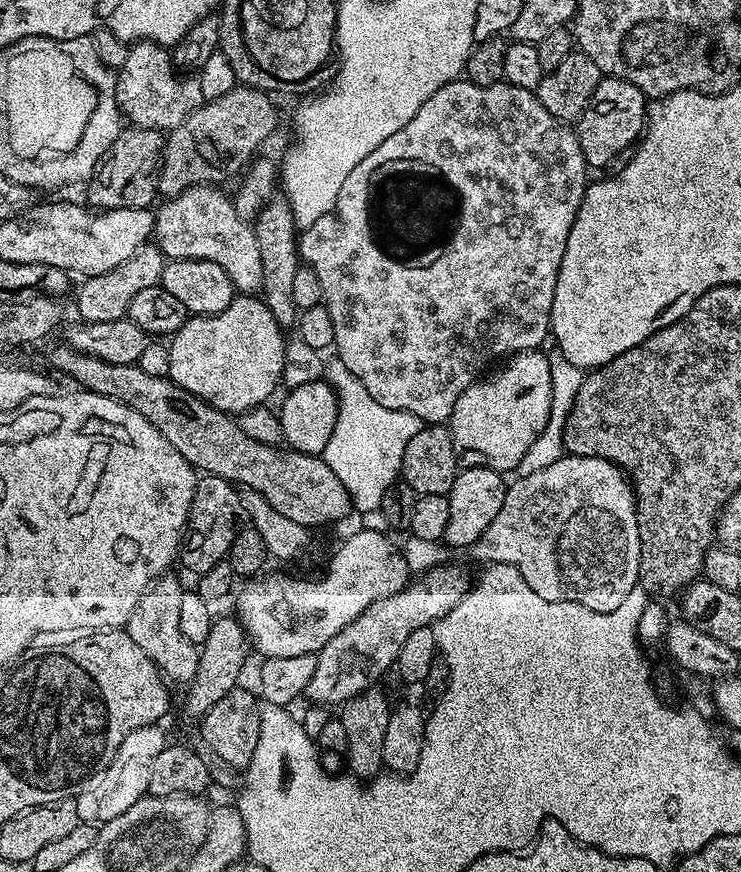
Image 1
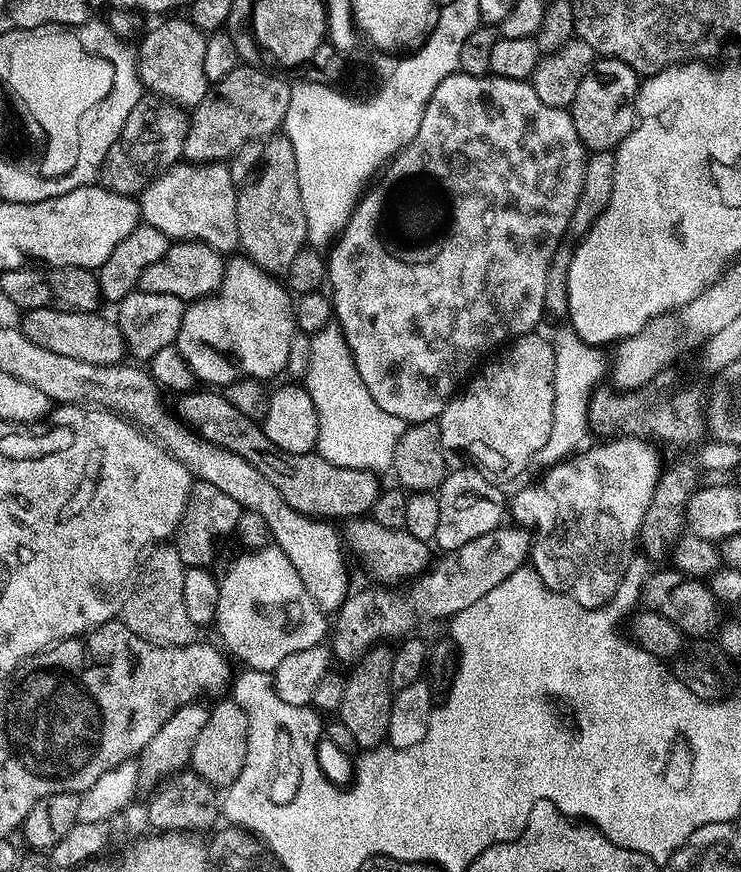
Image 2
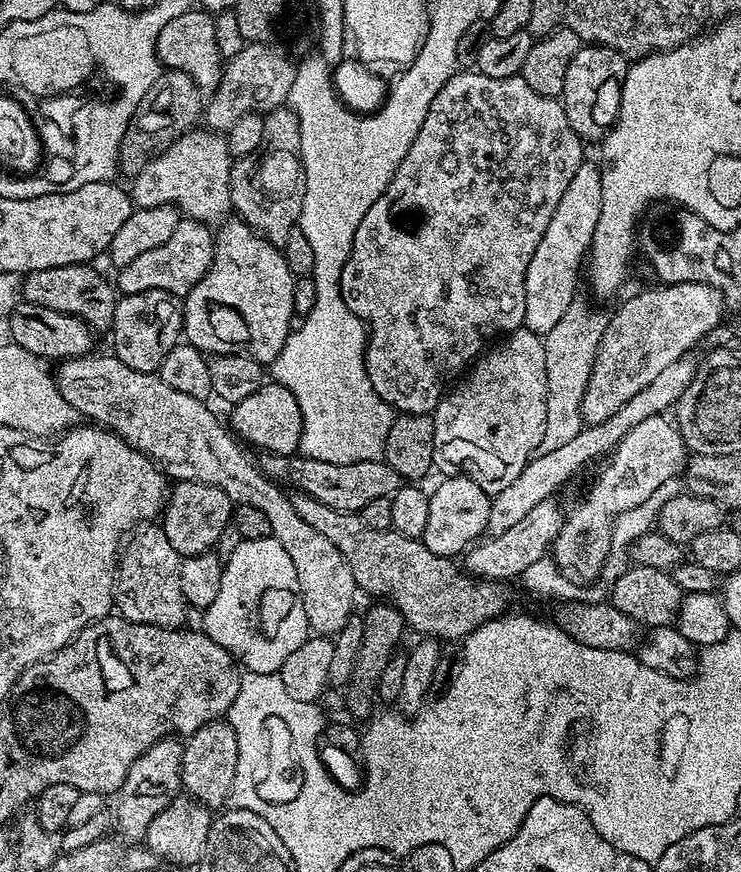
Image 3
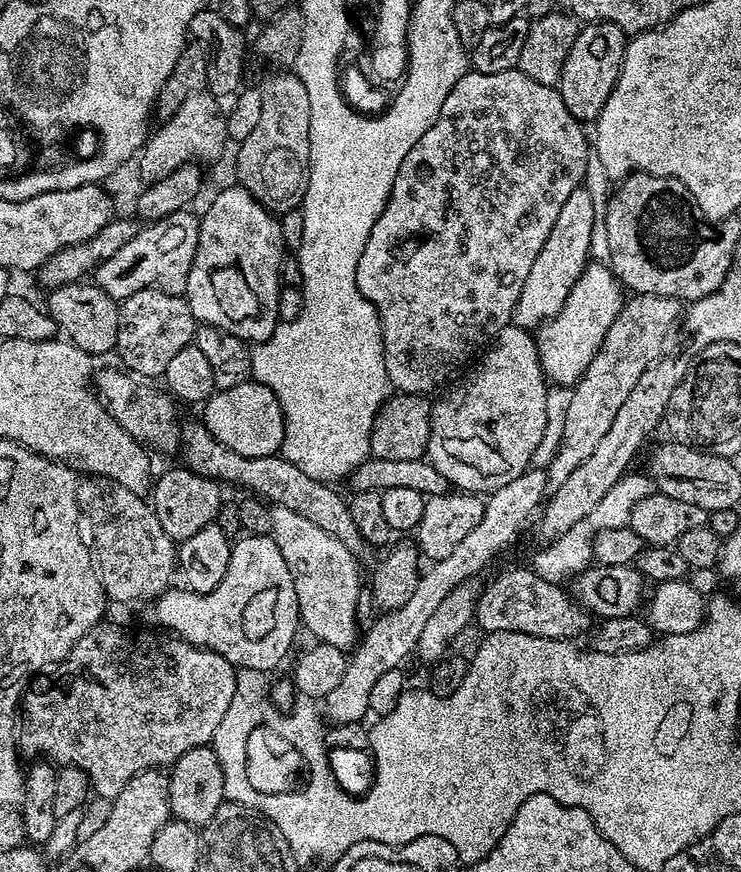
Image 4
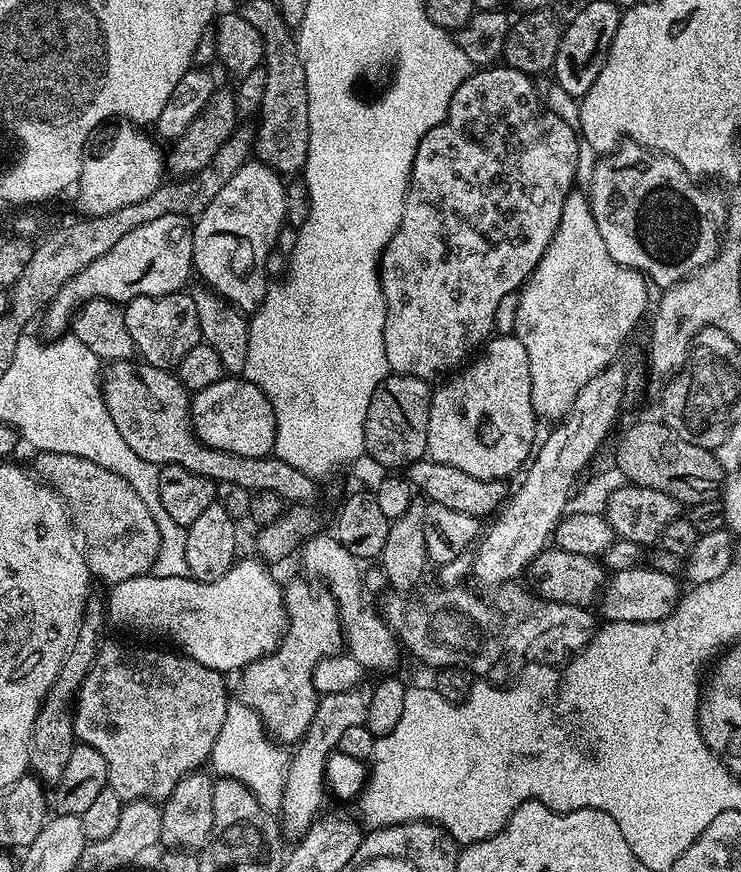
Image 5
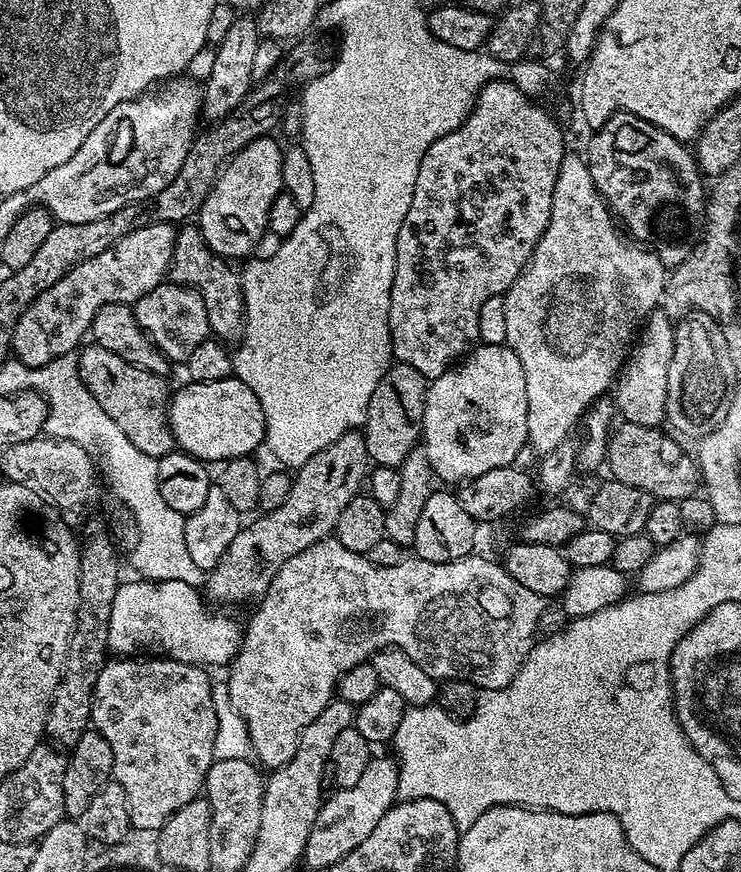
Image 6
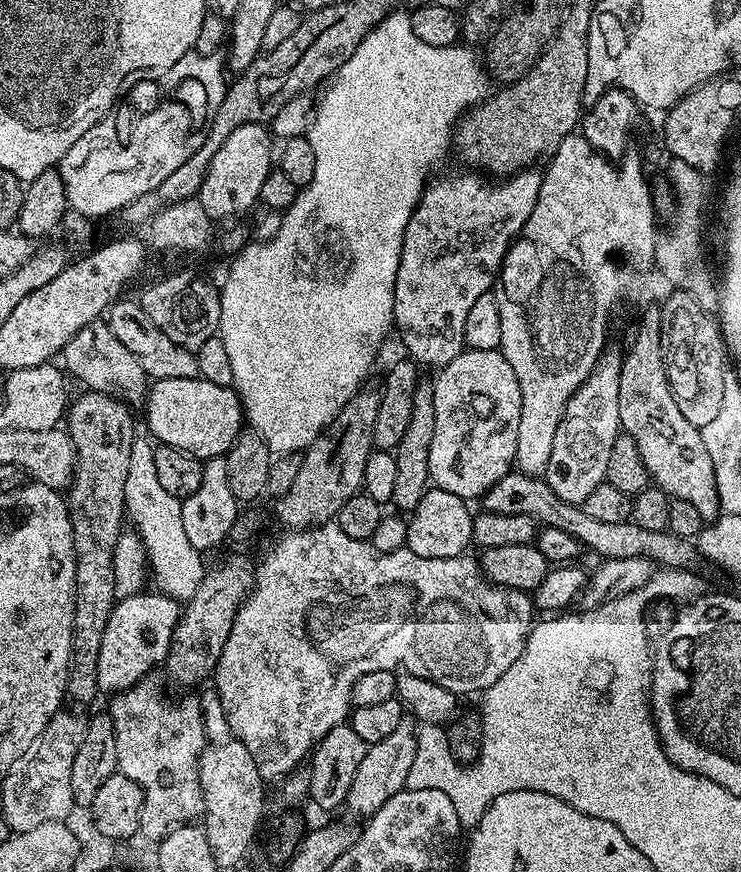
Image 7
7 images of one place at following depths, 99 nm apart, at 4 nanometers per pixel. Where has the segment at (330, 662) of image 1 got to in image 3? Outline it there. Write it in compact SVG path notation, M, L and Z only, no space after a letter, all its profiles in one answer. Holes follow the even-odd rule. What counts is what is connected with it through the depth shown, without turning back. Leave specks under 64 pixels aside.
M555 499L538 502L538 506L534 506L534 510L526 514L526 518L510 526L510 530L502 530L489 538L481 539L479 543L469 548L466 553L467 571L482 580L512 582L515 576L516 579L523 577L524 571L529 569L534 562L549 555L550 549L563 528L566 512L556 503Z

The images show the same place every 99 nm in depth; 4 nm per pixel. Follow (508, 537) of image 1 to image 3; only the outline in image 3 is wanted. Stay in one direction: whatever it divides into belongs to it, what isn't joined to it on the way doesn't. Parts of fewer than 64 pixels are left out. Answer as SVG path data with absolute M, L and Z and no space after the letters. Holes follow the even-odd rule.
M661 414L638 422L614 449L609 460L608 466L599 472L586 499L567 513L552 547L552 556L558 566L565 571L576 572L582 578L594 577L608 554L611 555L615 519L630 509L644 505L652 492L662 487L668 478L681 475L687 467L688 451L679 428L669 417Z

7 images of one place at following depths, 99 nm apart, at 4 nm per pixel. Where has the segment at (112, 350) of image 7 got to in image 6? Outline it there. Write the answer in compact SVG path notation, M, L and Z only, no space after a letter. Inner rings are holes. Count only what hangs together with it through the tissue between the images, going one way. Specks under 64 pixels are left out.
M94 342L89 343L89 348L84 346L79 349L76 365L94 402L98 402L98 406L114 418L114 426L118 426L118 430L122 430L122 434L126 434L126 438L142 450L142 454L159 458L173 451L172 432L168 429L170 387L165 377L134 366L126 362L126 358L118 358L118 354L110 354L110 350Z

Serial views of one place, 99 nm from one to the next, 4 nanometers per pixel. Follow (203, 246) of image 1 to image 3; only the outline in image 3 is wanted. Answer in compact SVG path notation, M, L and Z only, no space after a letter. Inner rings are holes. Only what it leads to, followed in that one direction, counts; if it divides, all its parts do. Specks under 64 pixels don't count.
M200 131L185 132L167 150L154 157L137 176L131 177L130 195L136 208L157 208L170 204L179 209L187 219L197 220L209 226L219 225L229 215L230 190L228 183L234 157L228 153L227 139L219 131Z

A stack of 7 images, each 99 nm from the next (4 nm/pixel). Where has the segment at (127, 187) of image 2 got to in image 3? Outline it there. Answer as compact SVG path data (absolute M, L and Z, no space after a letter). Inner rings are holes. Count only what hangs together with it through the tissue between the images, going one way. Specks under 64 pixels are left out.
M171 70L161 71L154 86L146 90L146 98L142 98L138 110L128 124L128 133L122 138L119 171L125 172L125 177L128 178L137 176L154 157L167 150L177 138L197 127L196 119L201 119L205 107L201 90L192 81L190 74Z

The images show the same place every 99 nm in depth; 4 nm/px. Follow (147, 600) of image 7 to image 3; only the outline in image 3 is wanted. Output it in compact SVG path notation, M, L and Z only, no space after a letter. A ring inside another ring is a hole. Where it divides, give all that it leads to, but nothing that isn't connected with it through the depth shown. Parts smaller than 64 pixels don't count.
M272 535L257 540L241 540L240 545L223 561L224 573L222 586L218 586L218 598L203 609L204 635L210 637L222 650L226 650L247 671L258 674L279 673L282 662L302 646L310 635L306 610L302 606L298 574L294 574L294 562L290 562L290 554L282 550L282 542Z

